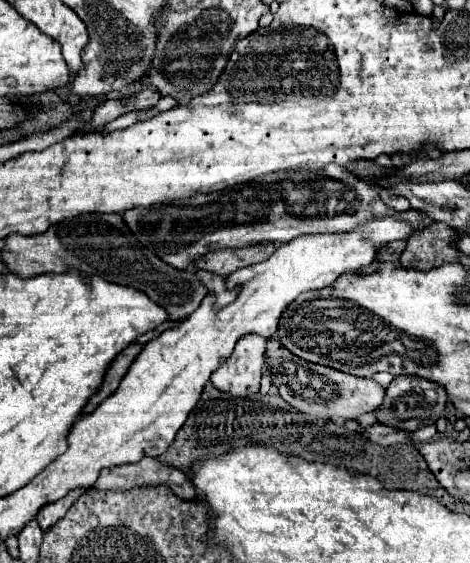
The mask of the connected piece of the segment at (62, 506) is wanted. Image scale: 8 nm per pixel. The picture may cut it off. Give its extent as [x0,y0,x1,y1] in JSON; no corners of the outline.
[36,489,84,531]

